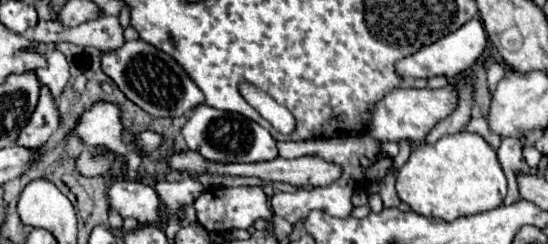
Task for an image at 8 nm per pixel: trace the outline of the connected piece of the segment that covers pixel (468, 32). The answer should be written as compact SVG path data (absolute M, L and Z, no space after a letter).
M472 18L472 20L468 20L468 24L460 26L456 32L440 38L436 44L424 46L424 48L420 48L420 52L400 60L396 64L396 70L402 78L430 78L430 76L438 76L438 74L446 76L446 78L456 78L478 60L478 56L484 52L484 48L486 48L484 26L478 18Z

